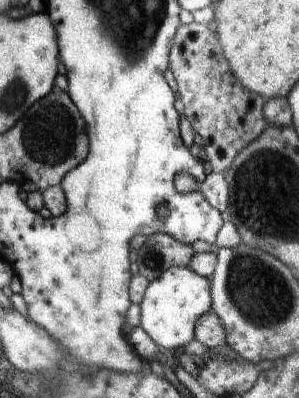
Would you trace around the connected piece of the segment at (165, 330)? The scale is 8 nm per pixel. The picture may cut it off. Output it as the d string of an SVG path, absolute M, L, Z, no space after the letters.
M172 266L157 279L149 281L140 305L140 324L157 346L178 350L195 339L197 320L210 312L210 282L189 267Z

